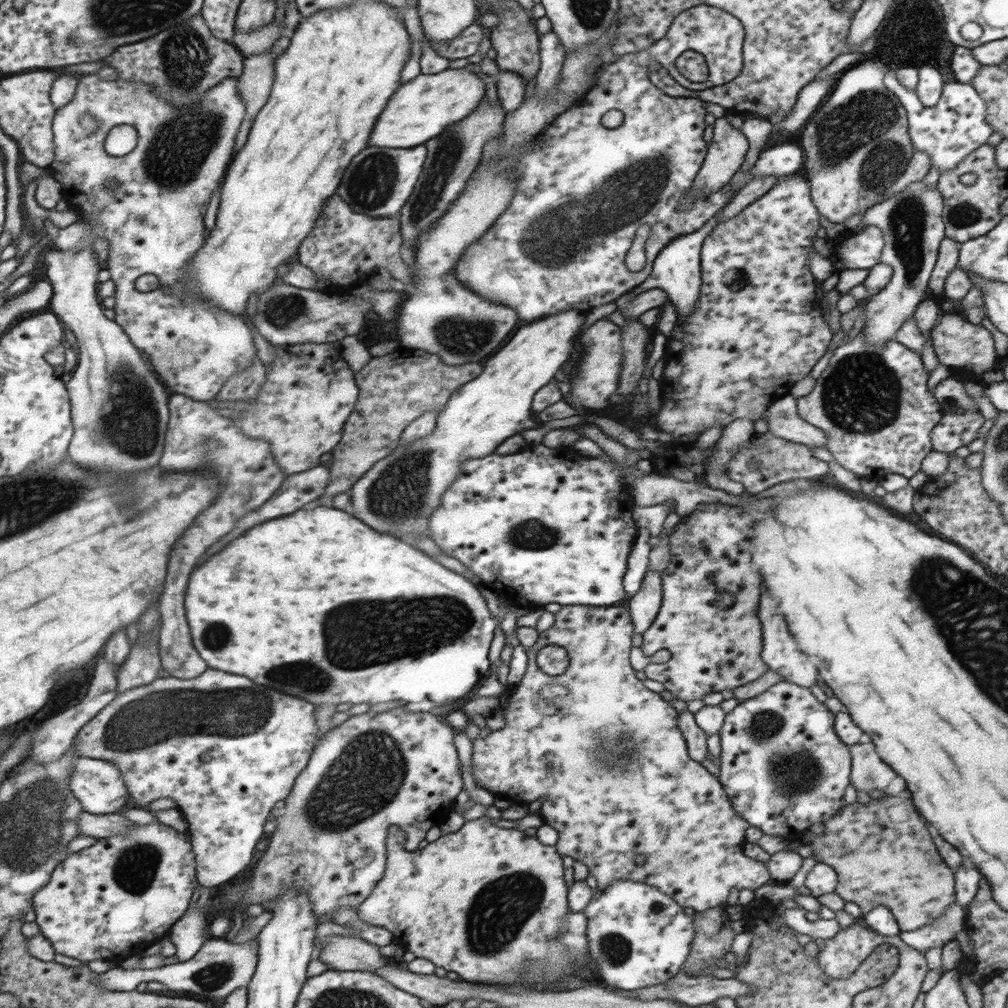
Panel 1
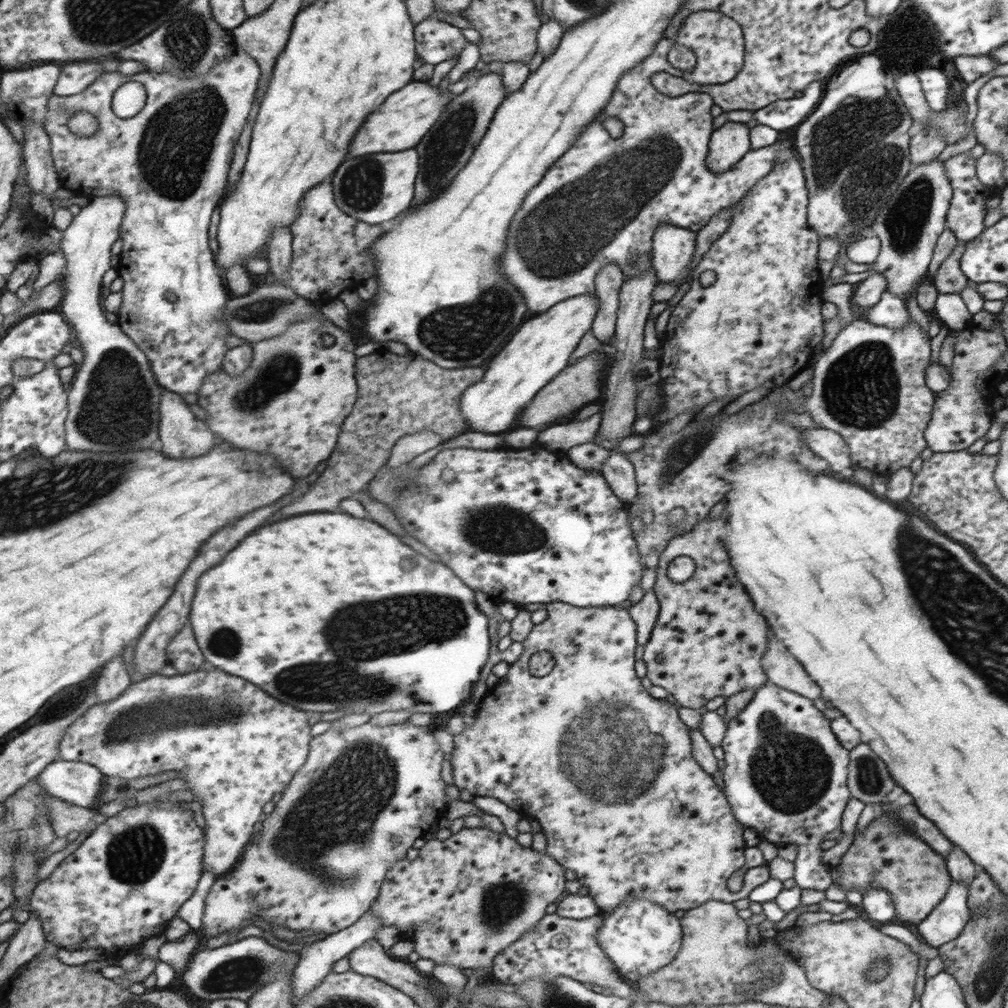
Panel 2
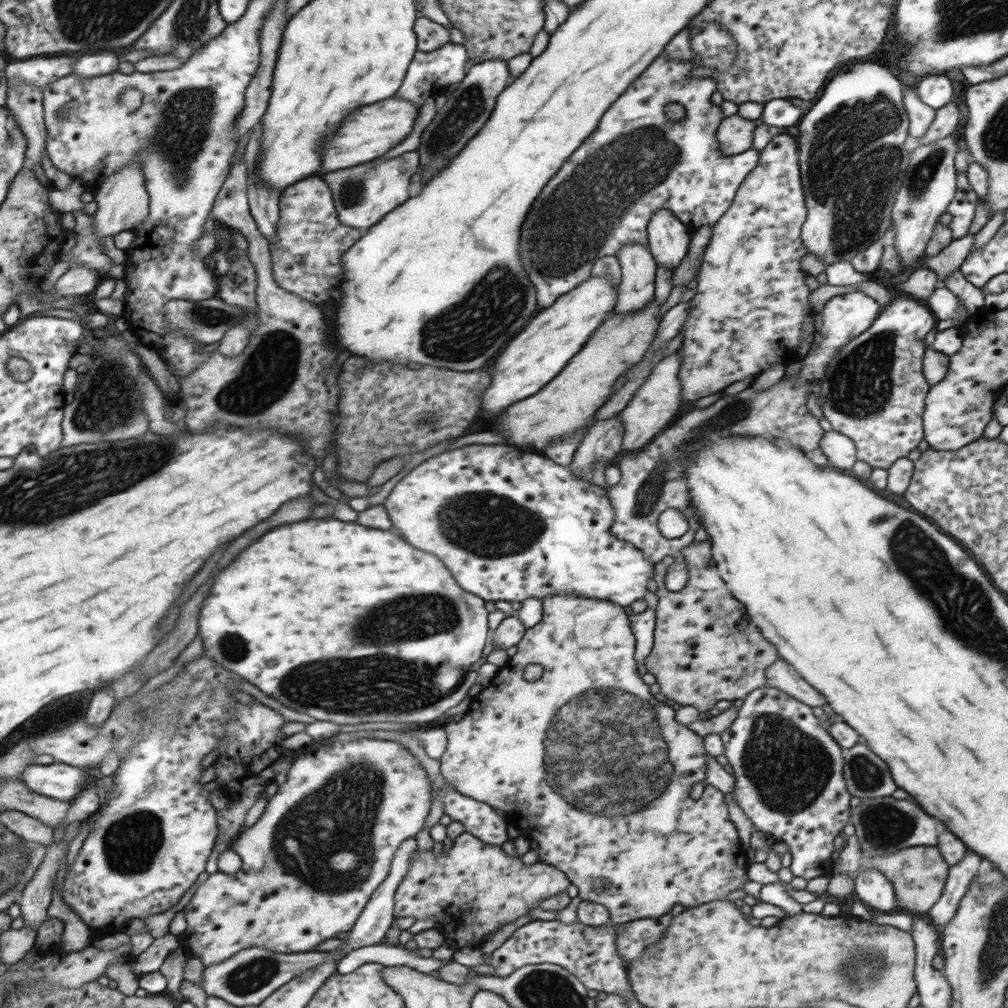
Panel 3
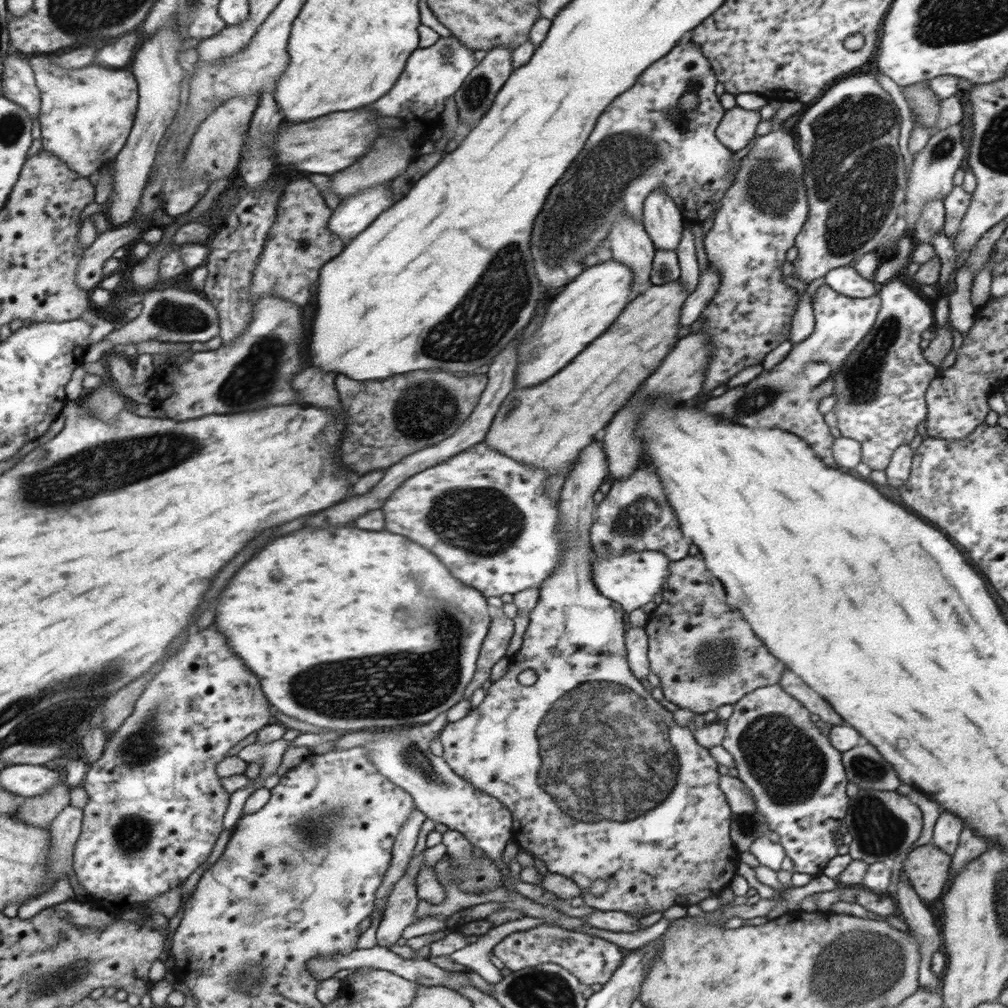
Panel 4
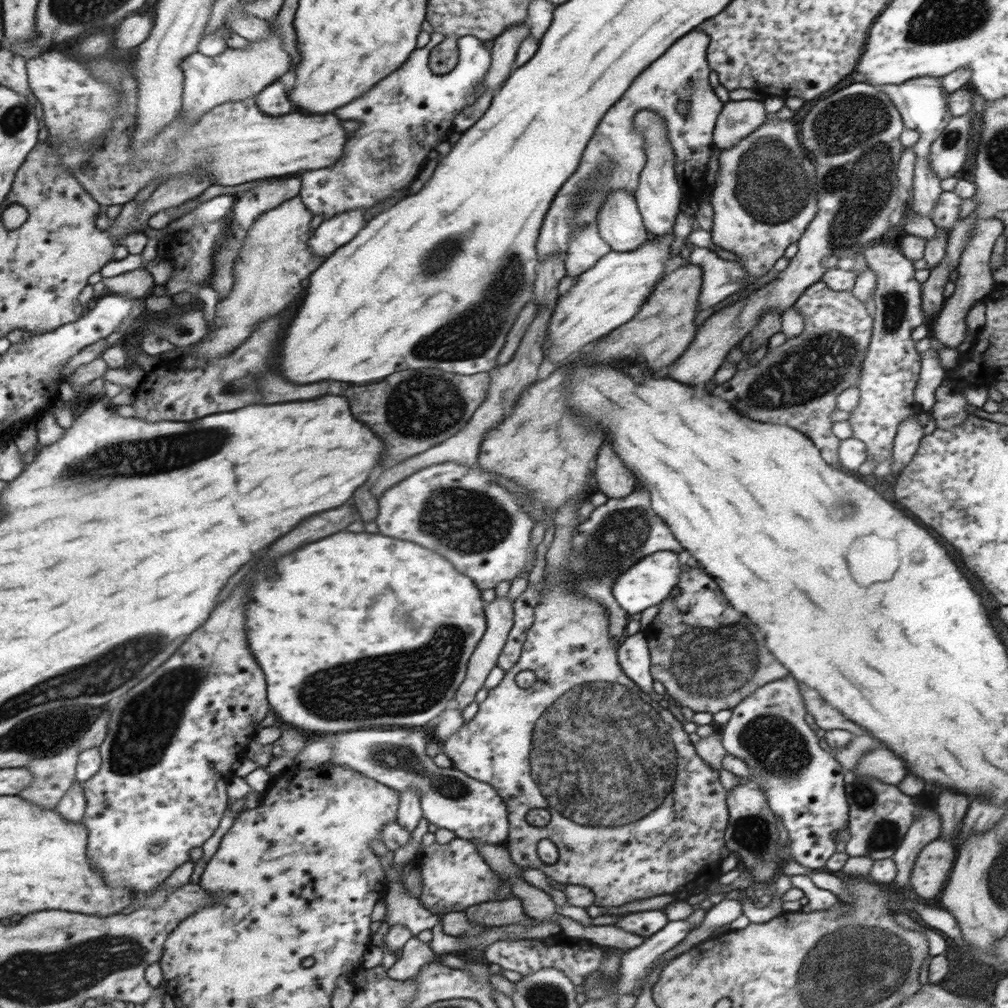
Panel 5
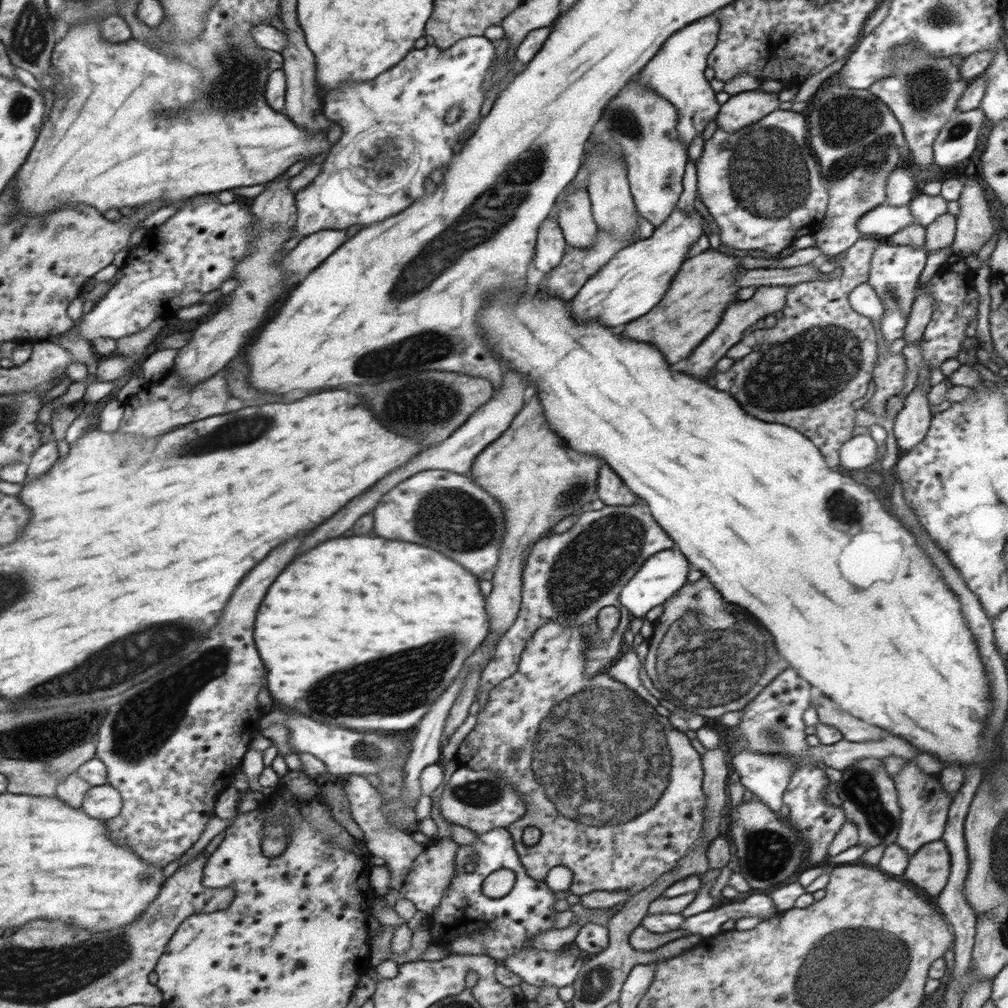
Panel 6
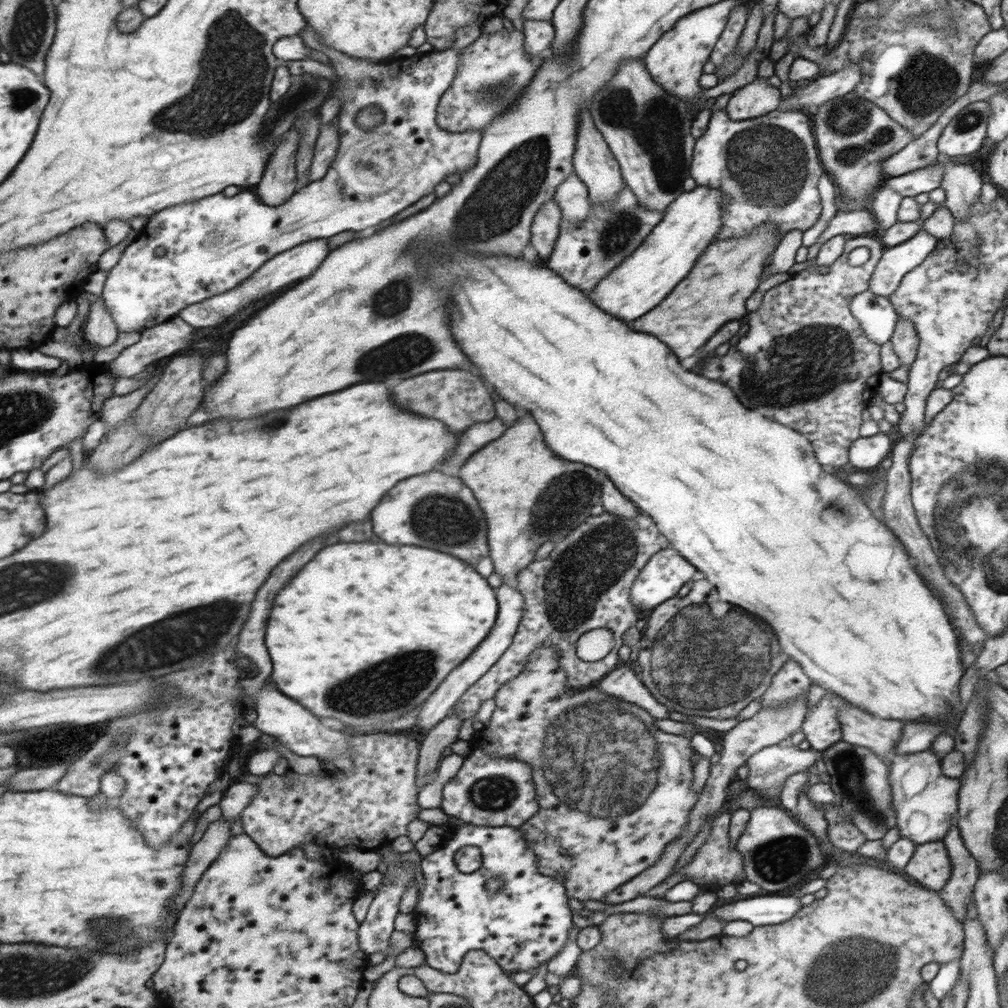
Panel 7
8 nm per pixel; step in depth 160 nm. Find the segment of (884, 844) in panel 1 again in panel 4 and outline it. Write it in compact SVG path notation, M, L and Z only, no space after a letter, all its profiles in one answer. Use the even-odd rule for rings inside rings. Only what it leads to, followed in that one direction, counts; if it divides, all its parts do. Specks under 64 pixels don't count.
M929 843L908 852L902 872L923 901L936 900L951 887L953 859L953 855Z

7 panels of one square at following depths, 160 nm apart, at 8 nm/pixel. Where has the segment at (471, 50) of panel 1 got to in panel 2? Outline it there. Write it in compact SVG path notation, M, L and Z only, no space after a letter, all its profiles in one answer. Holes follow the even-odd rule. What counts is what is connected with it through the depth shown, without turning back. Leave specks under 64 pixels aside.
M434 15L416 25L416 48L419 51L420 58L423 58L425 63L436 65L458 56L466 42L467 40L462 35L460 28L445 21L439 21Z

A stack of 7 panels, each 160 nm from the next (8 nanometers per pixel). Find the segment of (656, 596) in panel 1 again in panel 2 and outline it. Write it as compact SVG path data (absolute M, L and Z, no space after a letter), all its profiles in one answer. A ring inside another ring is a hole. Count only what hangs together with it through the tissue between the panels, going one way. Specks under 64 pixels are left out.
M648 591L642 601L628 606L632 620L639 625L639 643L644 646L651 640L651 633L659 620L660 601L654 591Z

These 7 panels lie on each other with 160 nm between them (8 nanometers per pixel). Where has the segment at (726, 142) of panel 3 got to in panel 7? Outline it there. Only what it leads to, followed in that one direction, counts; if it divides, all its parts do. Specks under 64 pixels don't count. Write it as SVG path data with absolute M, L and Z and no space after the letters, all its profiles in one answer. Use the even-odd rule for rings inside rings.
M758 78L735 90L725 107L731 120L759 119L775 111L782 102L778 87L770 85L766 78Z

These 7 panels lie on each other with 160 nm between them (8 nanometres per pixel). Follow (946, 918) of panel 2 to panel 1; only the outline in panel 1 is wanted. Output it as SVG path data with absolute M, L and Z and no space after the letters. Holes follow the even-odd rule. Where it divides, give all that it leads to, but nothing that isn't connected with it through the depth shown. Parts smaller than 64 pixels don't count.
M956 902L936 922L919 928L919 931L902 932L900 937L907 946L920 952L943 947L955 940L956 934L966 928L966 918L966 908Z

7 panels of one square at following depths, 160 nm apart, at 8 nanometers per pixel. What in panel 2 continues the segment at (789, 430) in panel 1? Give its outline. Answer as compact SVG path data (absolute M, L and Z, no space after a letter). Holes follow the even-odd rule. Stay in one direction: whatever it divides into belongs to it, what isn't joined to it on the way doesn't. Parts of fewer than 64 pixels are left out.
M819 427L806 429L804 436L806 436L807 444L810 445L812 452L830 462L830 467L834 472L850 470L850 466L852 466L851 452L847 441L840 436L840 433Z

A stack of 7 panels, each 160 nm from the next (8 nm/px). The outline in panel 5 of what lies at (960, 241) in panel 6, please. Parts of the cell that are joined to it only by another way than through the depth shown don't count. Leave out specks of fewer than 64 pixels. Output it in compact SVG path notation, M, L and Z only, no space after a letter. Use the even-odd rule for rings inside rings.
M996 217L980 219L975 224L975 231L971 239L967 240L966 250L963 252L957 268L958 277L955 280L954 294L943 304L943 310L938 313L930 323L931 337L938 339L941 345L957 348L966 339L966 316L968 311L979 301L985 300L992 291L997 288L992 277L993 271L990 268L990 256L994 250L994 242L1003 233L1005 224Z

